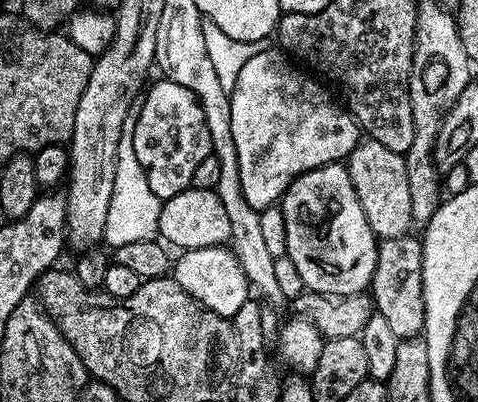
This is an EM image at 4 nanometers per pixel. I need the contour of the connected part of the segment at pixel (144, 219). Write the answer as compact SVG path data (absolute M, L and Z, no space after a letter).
M129 117L122 129L121 141L117 149L117 169L113 181L113 197L109 197L109 217L105 221L102 242L108 243L111 249L121 245L133 245L133 241L154 239L159 234L158 218L161 216L162 202L149 189L149 181L145 178L144 169L137 161L137 153L133 150L132 131L135 128L134 118Z

